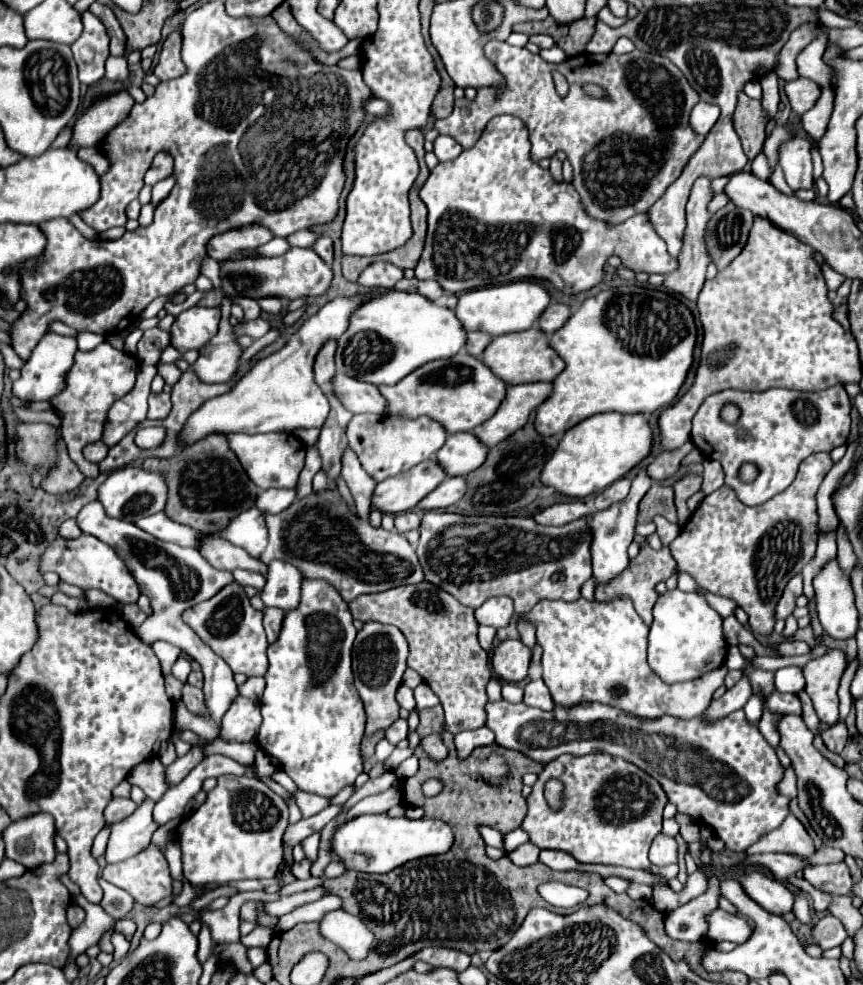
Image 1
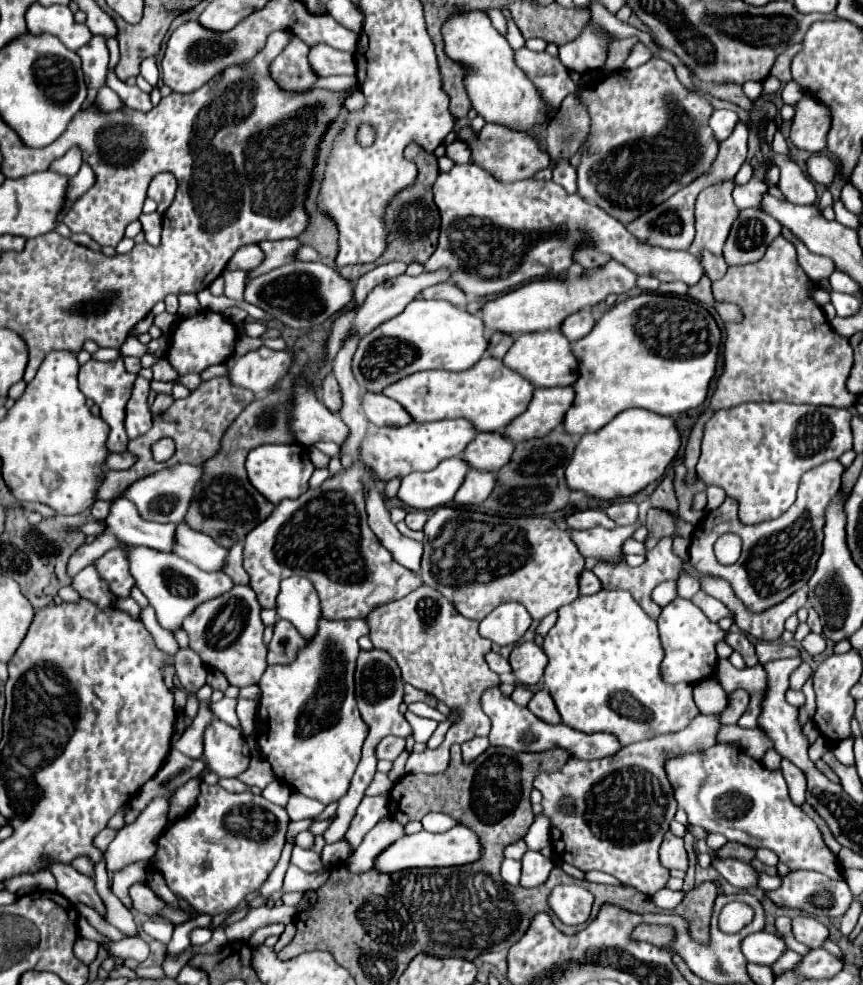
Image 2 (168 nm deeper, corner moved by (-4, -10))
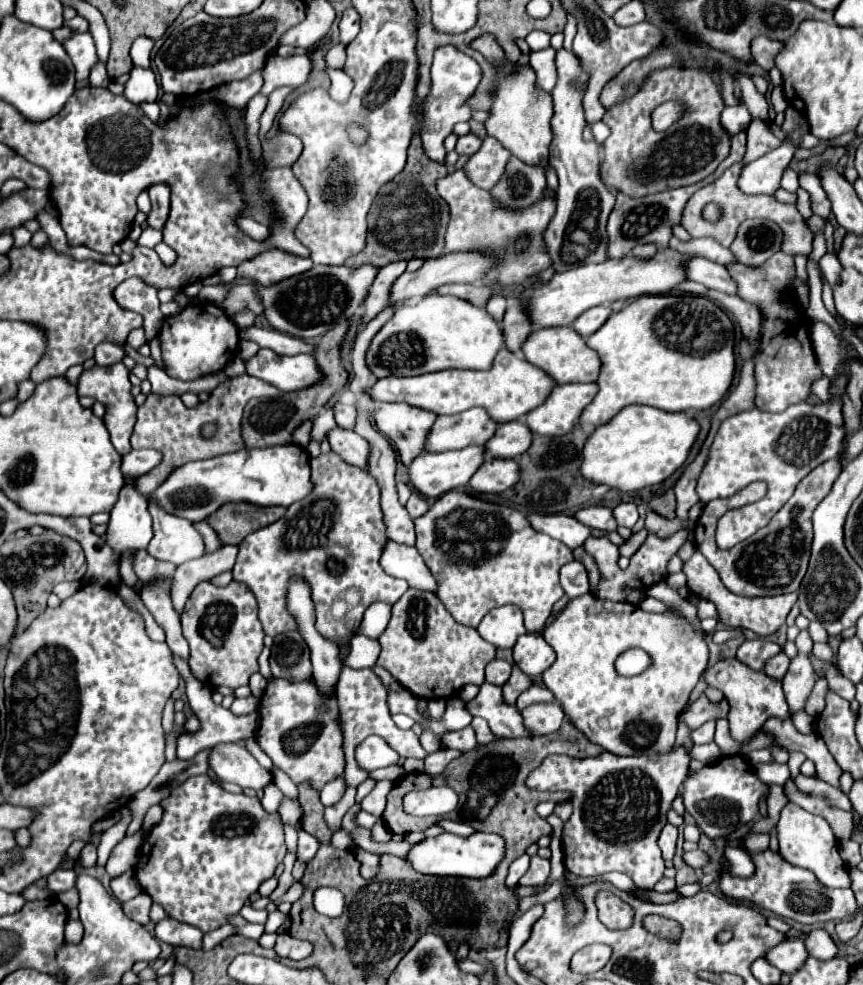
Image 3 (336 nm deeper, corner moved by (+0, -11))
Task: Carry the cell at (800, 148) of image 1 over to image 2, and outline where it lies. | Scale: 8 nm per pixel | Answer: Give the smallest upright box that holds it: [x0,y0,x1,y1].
[773,132,793,160]

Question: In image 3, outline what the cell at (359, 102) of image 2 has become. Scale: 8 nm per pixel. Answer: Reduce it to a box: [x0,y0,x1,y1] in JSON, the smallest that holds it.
[329,69,353,101]

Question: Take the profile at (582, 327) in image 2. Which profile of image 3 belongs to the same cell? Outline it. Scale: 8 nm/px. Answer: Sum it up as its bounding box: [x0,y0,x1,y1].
[573,307,611,337]

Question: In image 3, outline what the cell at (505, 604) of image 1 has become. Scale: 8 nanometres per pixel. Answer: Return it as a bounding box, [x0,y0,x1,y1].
[477,605,527,649]

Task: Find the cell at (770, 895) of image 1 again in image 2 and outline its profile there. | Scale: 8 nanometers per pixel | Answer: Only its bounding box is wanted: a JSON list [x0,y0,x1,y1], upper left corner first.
[791,916,829,948]

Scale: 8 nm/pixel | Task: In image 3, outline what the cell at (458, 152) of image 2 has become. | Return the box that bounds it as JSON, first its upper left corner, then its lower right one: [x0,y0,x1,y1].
[457,133,483,155]

